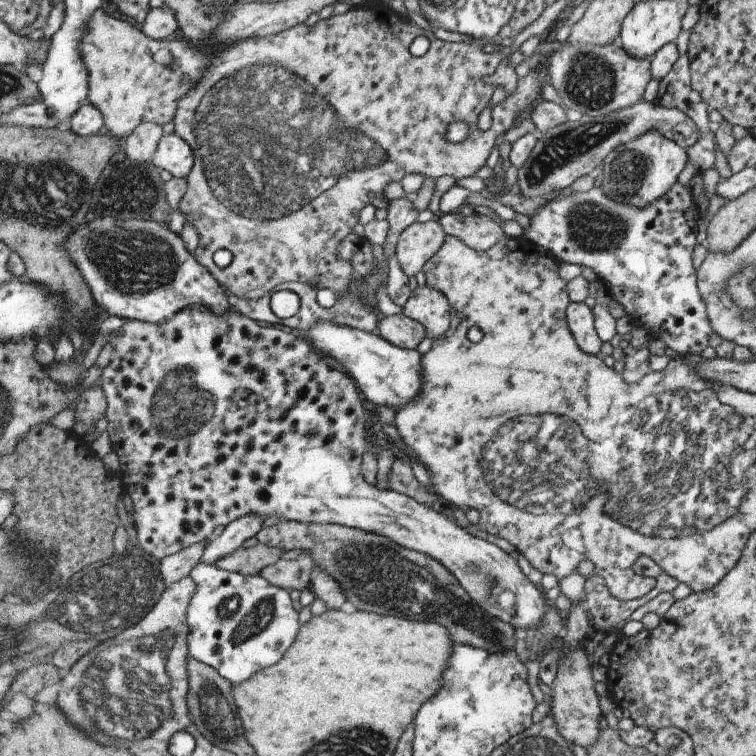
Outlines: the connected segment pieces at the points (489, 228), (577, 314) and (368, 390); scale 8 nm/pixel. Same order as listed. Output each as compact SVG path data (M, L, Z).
M453 212L439 216L439 222L447 236L463 240L469 248L477 252L491 250L505 236L505 230L495 220L481 214L467 216L463 212Z
M569 304L565 310L565 320L569 326L571 336L585 354L599 354L599 338L595 336L593 328L593 314L587 304Z
M333 320L317 322L311 330L303 332L303 336L311 342L311 346L315 346L315 350L343 362L343 366L347 366L349 374L363 390L367 402L371 402L373 406L401 410L403 406L413 402L423 390L423 354L419 350L397 348L379 334L341 326Z

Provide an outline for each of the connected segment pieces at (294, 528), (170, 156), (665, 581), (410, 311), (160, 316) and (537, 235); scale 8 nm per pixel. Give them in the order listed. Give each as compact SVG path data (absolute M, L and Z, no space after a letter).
M285 520L261 530L257 540L263 546L279 548L283 552L301 550L303 554L311 554L315 566L321 566L339 582L347 594L347 600L357 608L357 612L435 620L449 630L455 644L471 644L487 650L489 654L515 650L517 628L489 616L439 560L423 552L403 548L391 538L347 526Z
M175 132L161 138L159 148L153 156L153 164L159 170L169 172L173 178L187 178L195 162L197 160L195 160L193 148Z
M659 574L659 578L655 580L655 588L645 594L643 598L637 600L629 600L629 602L619 602L615 598L609 596L605 582L597 576L589 576L585 578L585 586L583 586L583 606L593 622L593 630L595 632L603 632L603 634L611 634L611 632L621 632L623 626L629 622L629 616L645 606L649 600L657 598L663 592L673 592L679 586L679 582L667 574Z
M419 286L403 306L403 314L415 322L421 322L427 330L427 338L437 342L449 334L455 312L441 290L433 286Z
M101 216L93 222L79 226L79 230L71 234L71 238L67 240L67 250L71 260L79 266L83 278L87 280L95 296L97 308L105 316L139 320L147 324L163 324L175 318L175 314L181 314L181 310L189 310L191 306L205 306L215 314L227 314L235 310L229 300L227 288L223 288L219 280L215 280L215 276L203 264L199 264L195 254L187 250L181 234L171 232L167 226L159 222Z
M677 182L663 196L659 196L657 202L643 208L613 202L601 188L591 188L587 192L561 192L549 198L549 202L545 202L543 208L531 218L531 226L523 236L527 242L539 244L539 248L555 254L555 258L563 264L589 268L597 282L605 286L607 296L623 306L623 312L631 320L633 328L649 328L649 340L663 340L667 348L683 358L689 358L691 354L701 356L701 352L709 348L709 338L713 334L705 312L705 302L697 292L697 270L691 264L693 246L697 244L695 236L699 232L699 218L701 212L693 204L691 190Z

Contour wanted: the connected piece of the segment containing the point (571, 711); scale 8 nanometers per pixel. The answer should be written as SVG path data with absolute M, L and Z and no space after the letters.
M581 644L577 648L571 648L567 652L567 658L559 664L557 676L551 686L551 718L555 720L555 726L559 728L559 736L563 740L581 746L581 748L591 748L593 742L597 742L597 722L601 716L601 710L597 706L597 694L593 690L593 678L589 670L589 660L587 654L583 652Z

